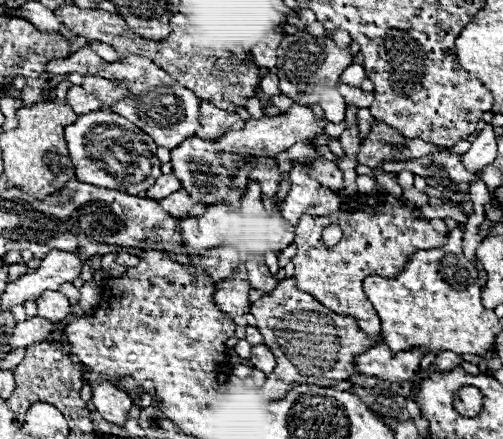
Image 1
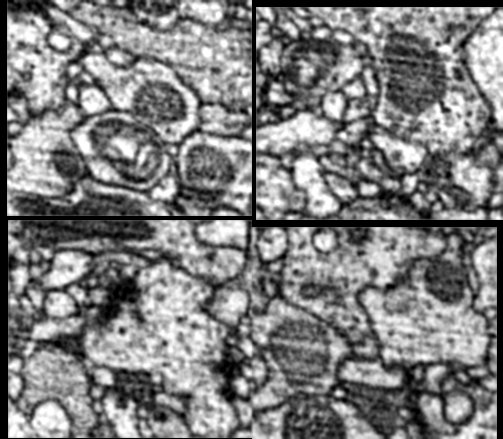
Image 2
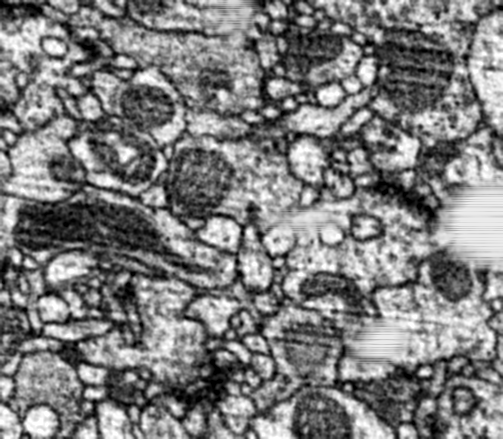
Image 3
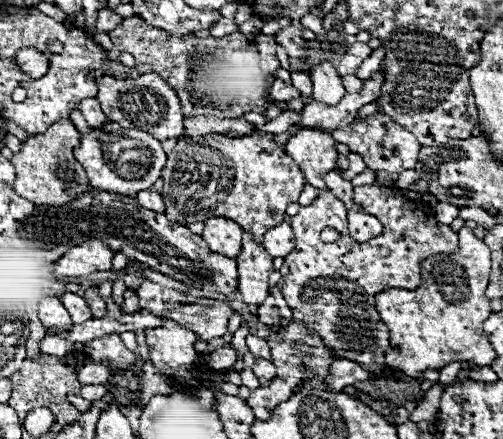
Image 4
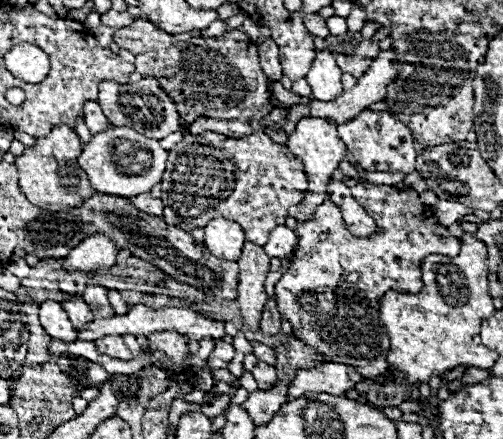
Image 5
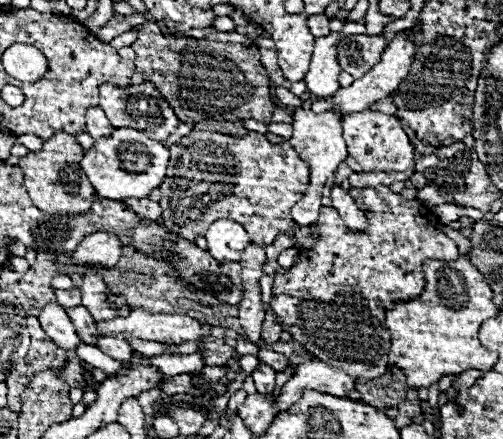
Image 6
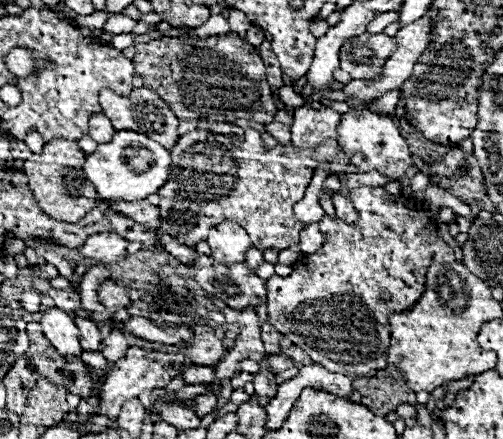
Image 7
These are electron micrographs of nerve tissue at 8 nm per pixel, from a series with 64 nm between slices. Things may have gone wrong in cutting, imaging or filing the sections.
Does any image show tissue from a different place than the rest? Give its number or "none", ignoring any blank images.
none

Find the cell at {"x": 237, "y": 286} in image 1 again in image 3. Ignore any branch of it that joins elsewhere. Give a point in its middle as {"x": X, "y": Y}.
{"x": 216, "y": 312}

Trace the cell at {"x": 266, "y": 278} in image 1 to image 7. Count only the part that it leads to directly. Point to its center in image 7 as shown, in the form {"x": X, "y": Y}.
{"x": 271, "y": 338}

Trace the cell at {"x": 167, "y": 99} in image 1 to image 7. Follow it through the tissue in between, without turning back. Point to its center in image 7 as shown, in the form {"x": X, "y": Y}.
{"x": 144, "y": 112}

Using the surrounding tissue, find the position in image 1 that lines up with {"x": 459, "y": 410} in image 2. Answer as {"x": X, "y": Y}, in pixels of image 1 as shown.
{"x": 466, "y": 403}

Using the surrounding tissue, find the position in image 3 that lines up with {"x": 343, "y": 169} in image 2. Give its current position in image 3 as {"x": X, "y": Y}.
{"x": 339, "y": 163}

